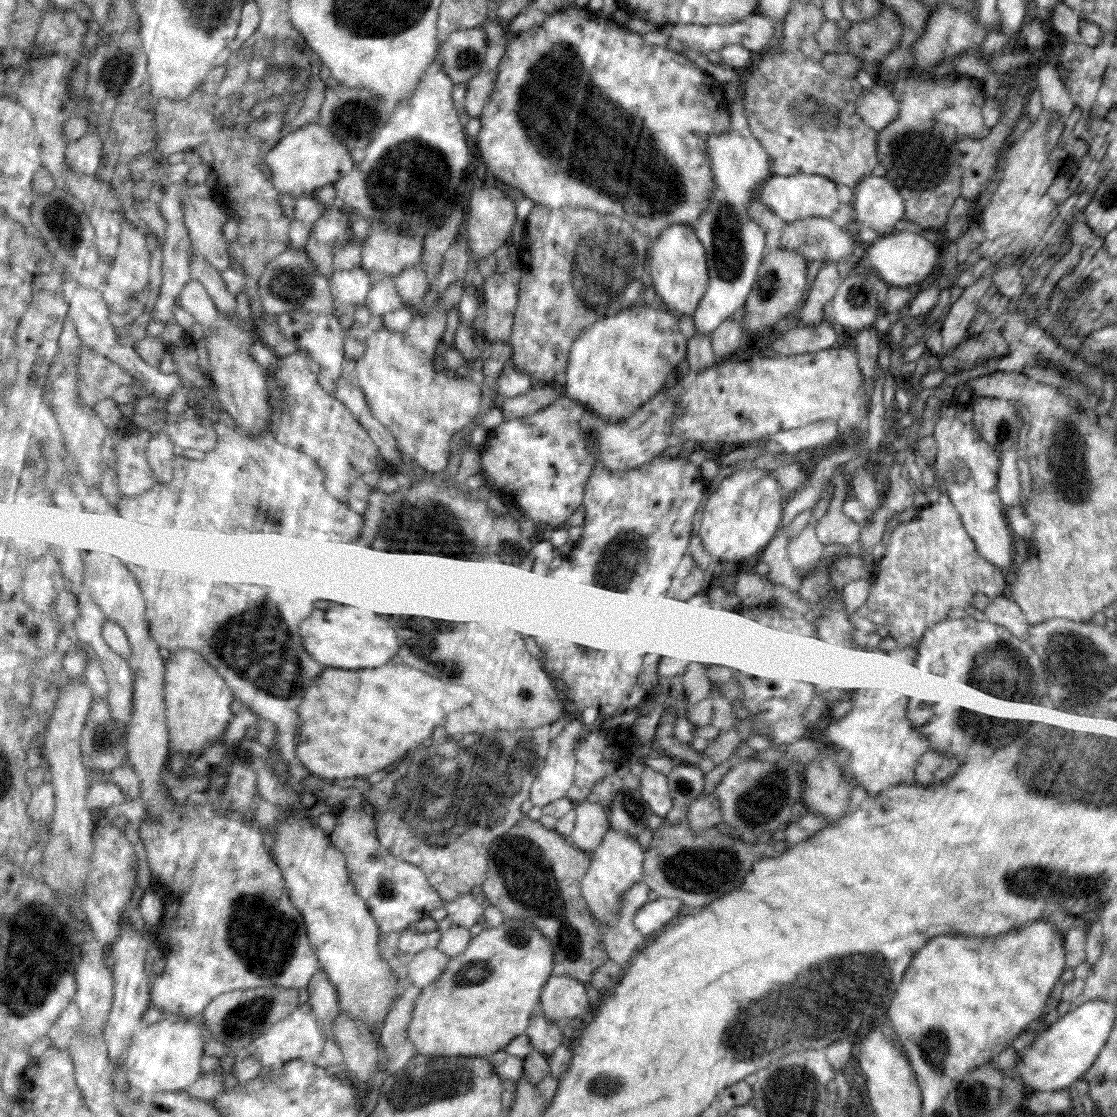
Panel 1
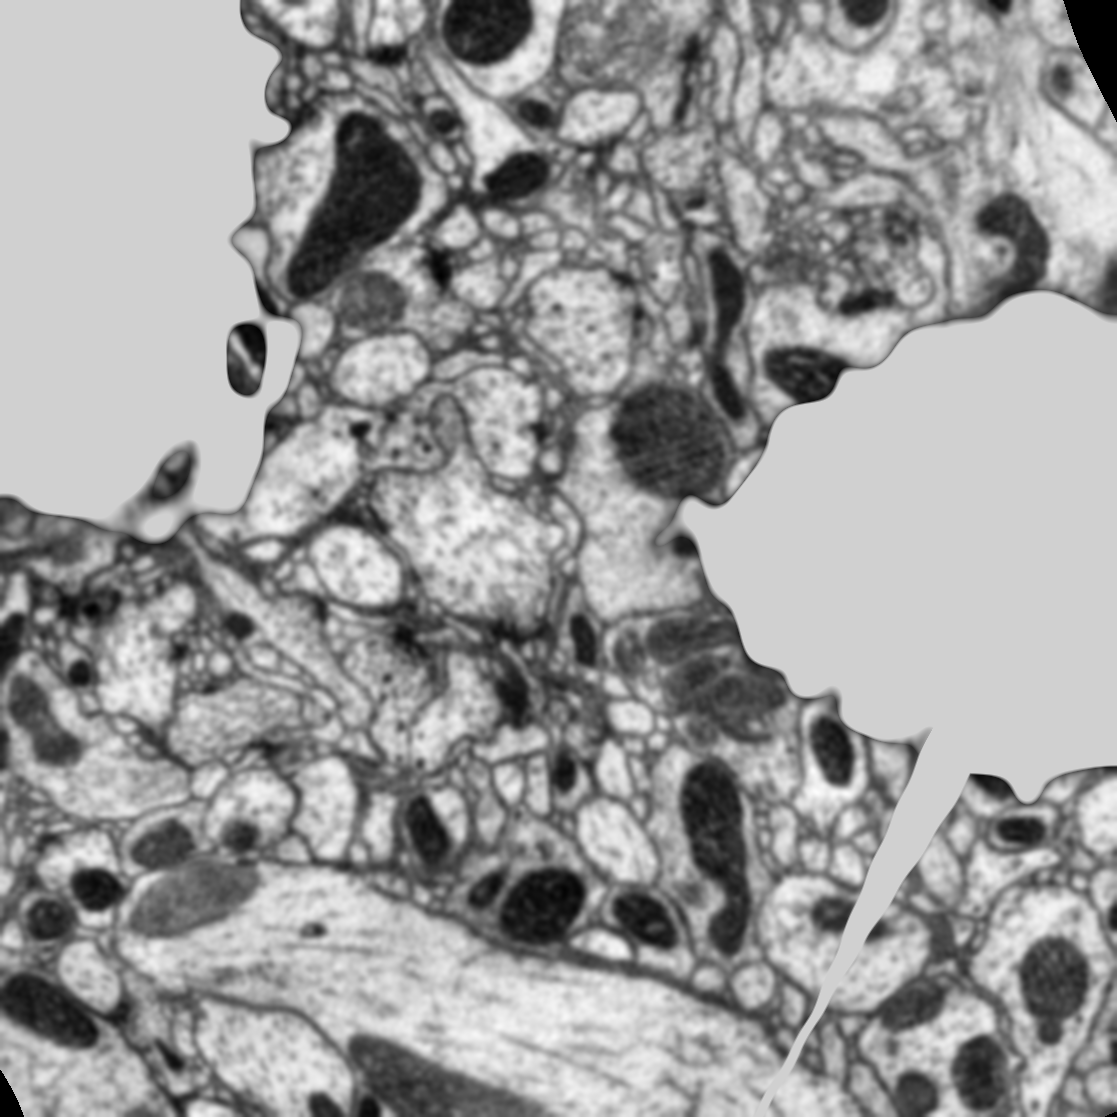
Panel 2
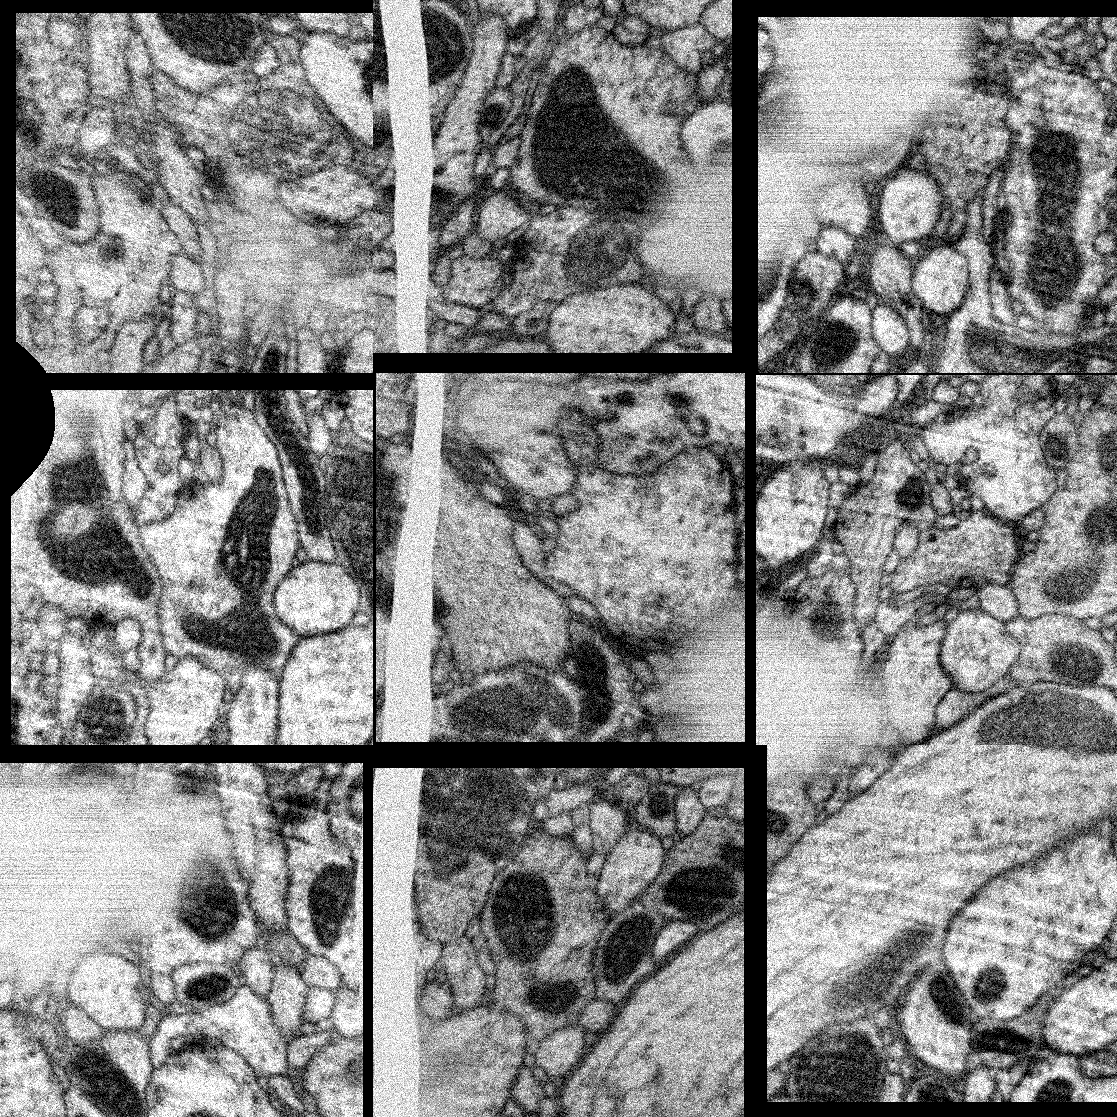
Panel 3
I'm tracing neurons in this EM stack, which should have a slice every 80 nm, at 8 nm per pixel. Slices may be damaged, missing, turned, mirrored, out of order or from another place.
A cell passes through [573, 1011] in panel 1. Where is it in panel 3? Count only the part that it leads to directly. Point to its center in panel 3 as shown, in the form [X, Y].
[562, 1051]

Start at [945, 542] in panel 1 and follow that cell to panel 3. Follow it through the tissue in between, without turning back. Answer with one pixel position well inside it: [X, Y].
[977, 552]

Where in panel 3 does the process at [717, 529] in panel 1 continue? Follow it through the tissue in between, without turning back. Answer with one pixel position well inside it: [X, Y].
[792, 516]

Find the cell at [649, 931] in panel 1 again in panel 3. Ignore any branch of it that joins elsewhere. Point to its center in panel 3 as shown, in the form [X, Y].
[673, 936]

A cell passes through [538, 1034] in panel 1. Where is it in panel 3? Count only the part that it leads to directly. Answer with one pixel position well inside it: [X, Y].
[530, 1093]

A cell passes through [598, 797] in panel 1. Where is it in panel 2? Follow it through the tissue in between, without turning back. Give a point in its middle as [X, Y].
[583, 741]

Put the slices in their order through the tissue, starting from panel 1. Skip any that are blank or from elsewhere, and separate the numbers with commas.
1, 2, 3

